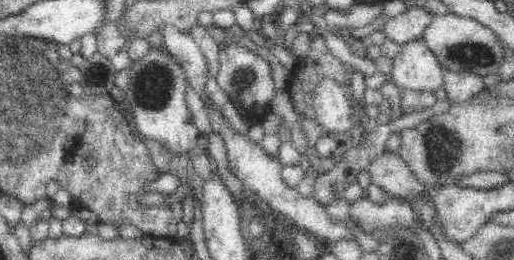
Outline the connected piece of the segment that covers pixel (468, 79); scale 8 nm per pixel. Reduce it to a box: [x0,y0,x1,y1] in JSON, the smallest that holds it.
[442,71,487,108]

